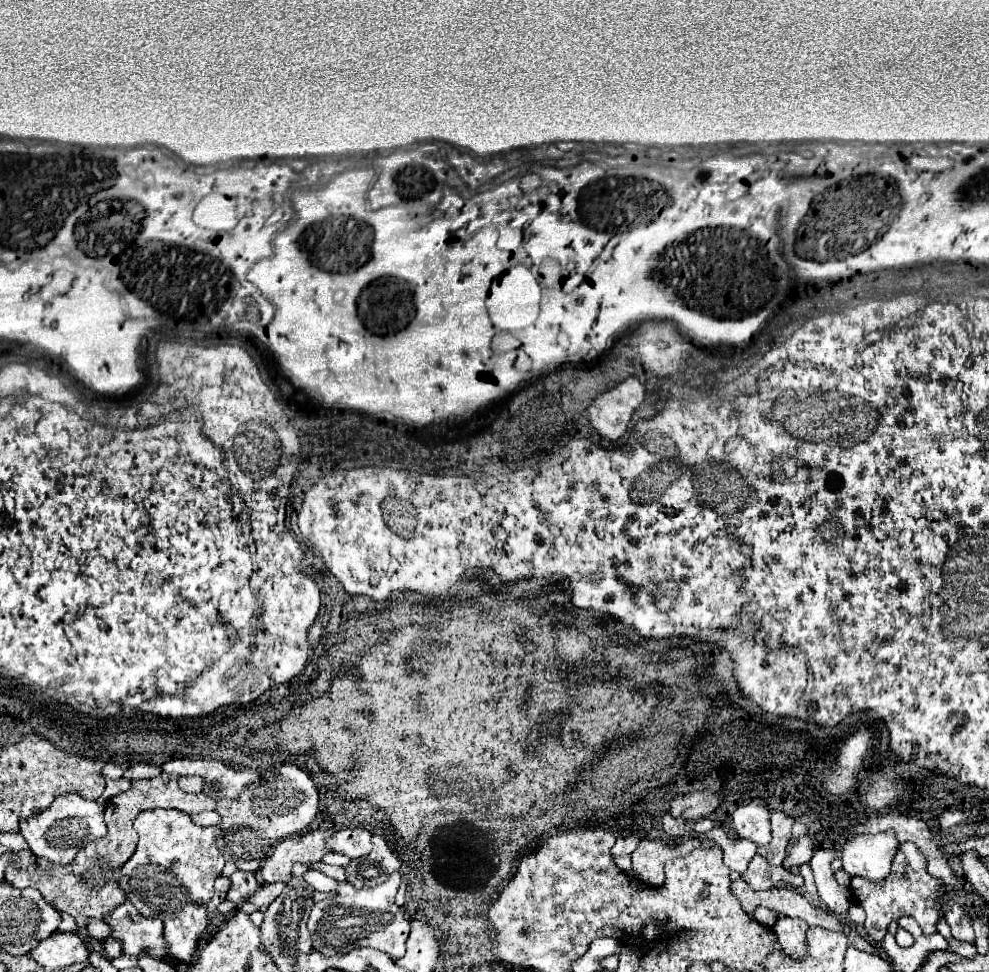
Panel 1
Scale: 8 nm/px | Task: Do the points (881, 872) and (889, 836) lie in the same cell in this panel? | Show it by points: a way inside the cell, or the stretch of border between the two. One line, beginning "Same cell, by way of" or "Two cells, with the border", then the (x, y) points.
Same cell, by way of (876, 855)

